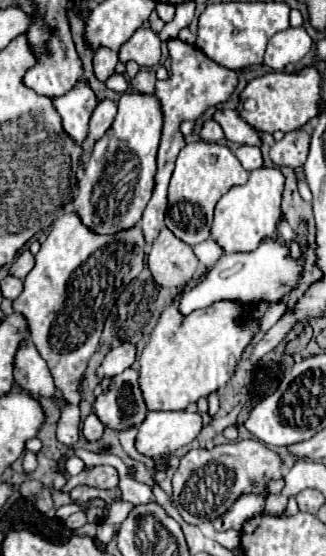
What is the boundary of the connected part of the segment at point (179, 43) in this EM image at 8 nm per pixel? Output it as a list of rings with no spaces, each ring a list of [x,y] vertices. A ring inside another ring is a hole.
[[[179,38],[167,40],[167,48],[169,48],[169,56],[171,56],[171,74],[165,82],[157,82],[157,86],[155,86],[155,96],[159,98],[161,110],[165,116],[163,136],[161,136],[159,154],[157,154],[155,190],[153,190],[153,196],[151,196],[151,200],[143,212],[143,218],[141,218],[141,228],[143,228],[147,244],[151,244],[157,238],[157,234],[163,226],[165,212],[167,212],[167,186],[169,186],[169,180],[173,174],[175,158],[177,158],[179,150],[185,146],[185,138],[179,130],[181,124],[185,120],[199,120],[207,112],[207,108],[227,102],[231,98],[231,94],[235,92],[235,88],[241,80],[241,74],[243,74],[243,70],[231,70],[231,68],[217,64],[215,60],[207,58],[197,46],[187,44]]]

